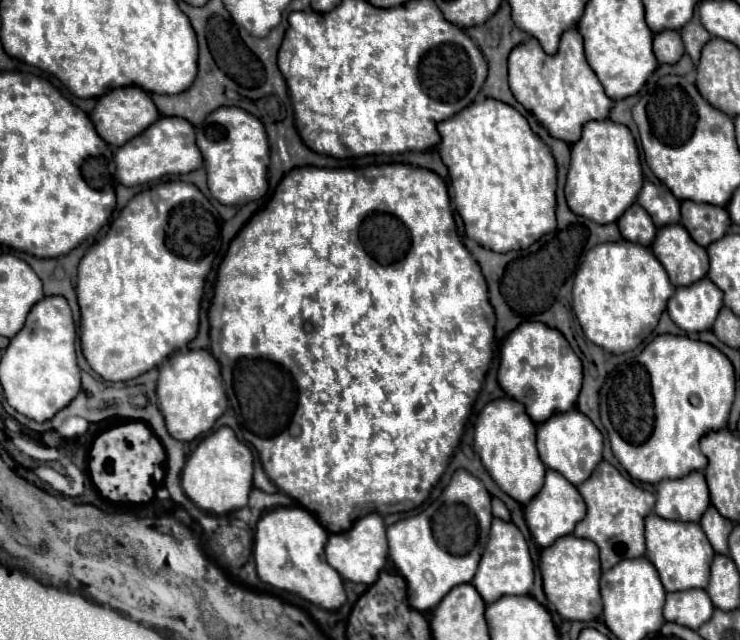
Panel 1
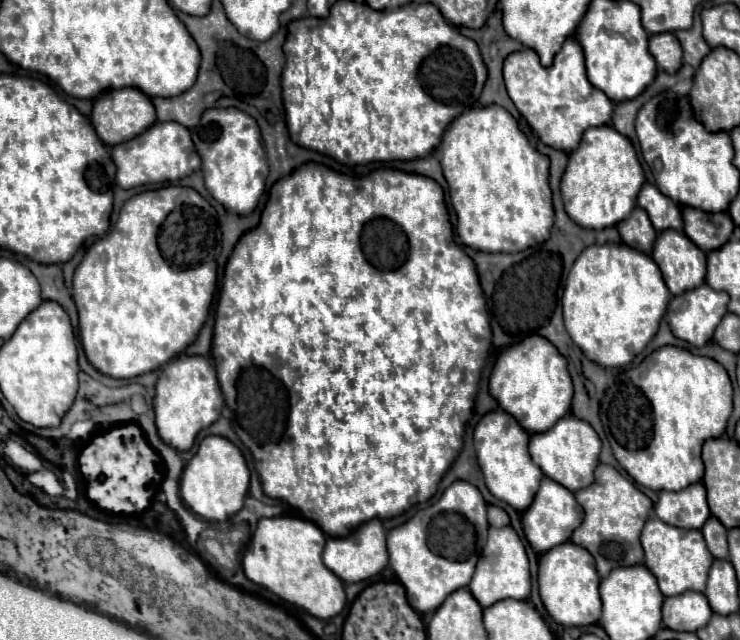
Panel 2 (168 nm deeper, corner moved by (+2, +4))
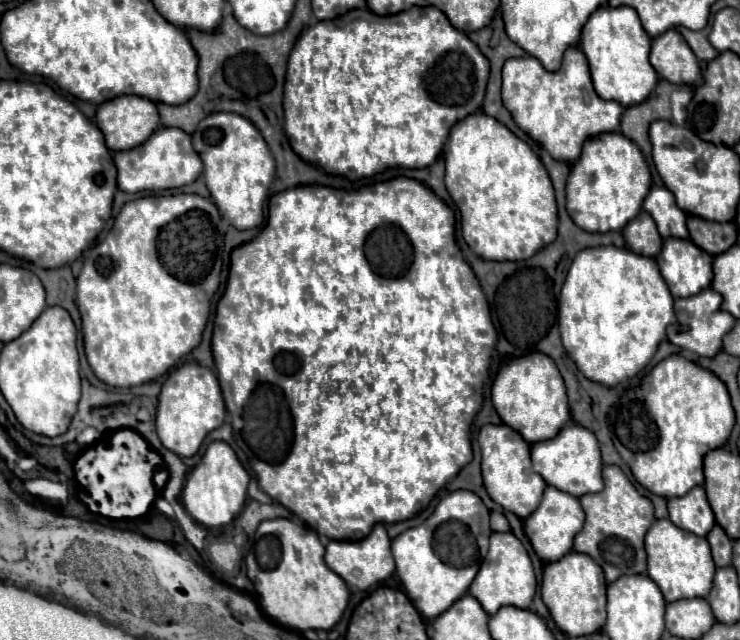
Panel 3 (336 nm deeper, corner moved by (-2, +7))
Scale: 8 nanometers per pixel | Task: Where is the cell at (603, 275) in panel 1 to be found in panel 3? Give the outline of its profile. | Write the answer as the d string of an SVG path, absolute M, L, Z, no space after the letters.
M598 246L584 248L576 254L560 294L558 326L564 348L582 370L582 374L604 386L614 386L626 378L636 376L654 356L658 344L666 338L666 324L674 320L674 298L658 272L654 258L638 256L628 248Z

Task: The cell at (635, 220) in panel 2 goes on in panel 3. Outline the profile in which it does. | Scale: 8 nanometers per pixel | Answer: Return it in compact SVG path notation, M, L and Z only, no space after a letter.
M644 210L624 226L622 234L624 234L626 246L632 252L638 252L642 256L654 258L662 248L662 238L656 230L656 224L654 220L650 220L650 214Z

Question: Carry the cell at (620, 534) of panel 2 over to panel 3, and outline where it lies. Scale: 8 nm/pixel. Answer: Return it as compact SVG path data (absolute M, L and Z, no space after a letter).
M604 466L602 470L604 490L598 494L584 494L580 504L586 512L586 522L582 532L574 538L574 550L586 552L598 560L606 574L606 582L614 582L624 574L644 574L646 572L646 550L644 536L654 522L654 506L650 498L642 496L626 474L618 466Z

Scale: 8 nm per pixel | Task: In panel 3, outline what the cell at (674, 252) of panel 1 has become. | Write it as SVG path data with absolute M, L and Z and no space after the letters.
M688 238L664 240L658 260L672 296L694 296L712 282L712 256Z

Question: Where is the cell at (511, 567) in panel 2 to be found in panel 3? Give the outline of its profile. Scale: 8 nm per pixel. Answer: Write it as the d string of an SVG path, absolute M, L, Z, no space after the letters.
M494 532L490 536L490 552L482 568L478 570L474 582L470 584L468 594L472 594L488 614L496 614L498 608L506 604L528 608L534 598L534 592L536 592L536 578L526 548L512 532Z

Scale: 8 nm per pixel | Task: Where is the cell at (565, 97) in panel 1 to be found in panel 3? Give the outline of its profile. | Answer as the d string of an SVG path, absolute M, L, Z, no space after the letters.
M570 46L558 72L546 72L534 56L510 58L502 68L502 100L512 112L516 124L536 142L540 142L552 158L576 162L586 138L600 132L616 132L620 128L622 106L614 100L602 100L590 80L588 60L578 46Z

